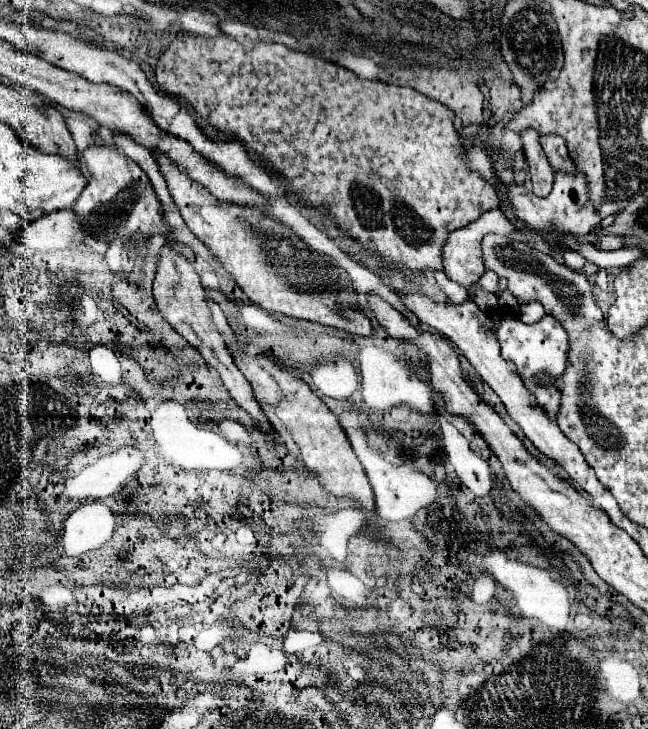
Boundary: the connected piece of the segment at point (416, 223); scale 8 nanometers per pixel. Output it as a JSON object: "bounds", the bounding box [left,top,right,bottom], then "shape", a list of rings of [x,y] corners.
{"bounds":[155,34,499,272],"shape":[[[227,34],[217,38],[177,36],[161,54],[155,78],[163,92],[187,100],[203,120],[241,138],[277,174],[285,174],[297,200],[329,212],[341,230],[349,232],[365,250],[379,254],[389,266],[405,266],[411,272],[443,270],[441,250],[447,236],[459,224],[471,224],[483,212],[499,206],[495,190],[465,166],[451,110],[413,88],[361,80],[333,62],[289,50],[283,44],[245,48]]]}

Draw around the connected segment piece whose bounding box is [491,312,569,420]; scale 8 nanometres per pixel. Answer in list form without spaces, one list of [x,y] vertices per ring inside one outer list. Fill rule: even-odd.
[[[493,312],[491,314],[497,336],[499,336],[499,344],[501,344],[501,356],[505,360],[515,362],[523,384],[537,396],[539,404],[547,410],[547,414],[555,420],[557,412],[559,412],[559,390],[553,386],[543,384],[541,380],[537,380],[537,376],[549,376],[553,380],[557,380],[565,366],[567,366],[567,352],[569,352],[569,342],[567,342],[567,334],[563,330],[563,326],[551,318],[551,316],[543,316],[537,324],[523,324],[521,320],[517,320],[517,316],[513,314],[503,314],[503,312]]]

